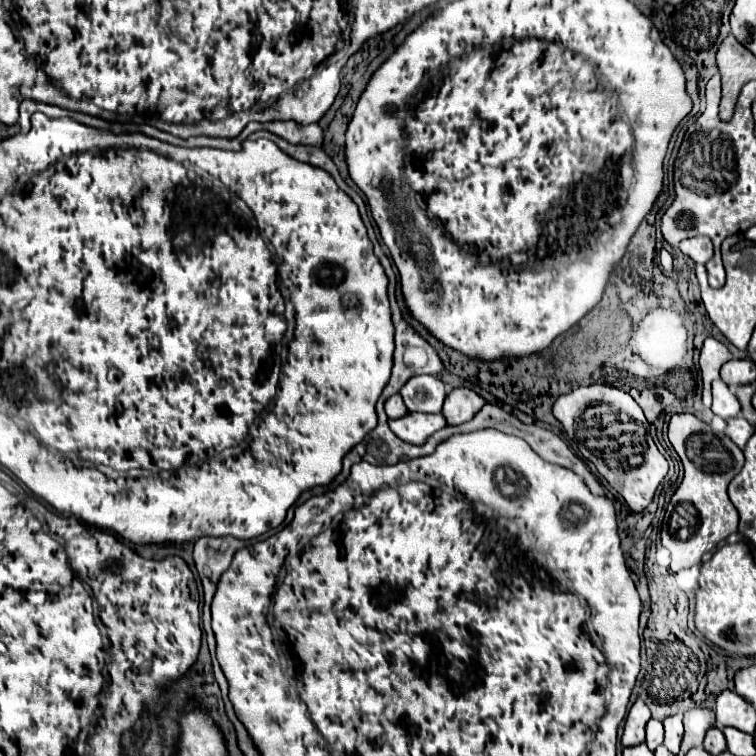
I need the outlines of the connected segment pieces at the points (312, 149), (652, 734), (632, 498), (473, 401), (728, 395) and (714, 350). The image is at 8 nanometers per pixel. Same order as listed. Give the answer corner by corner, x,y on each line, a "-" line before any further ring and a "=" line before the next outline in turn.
267,130
257,132
257,136
259,136
259,138
269,138
269,140
273,140
281,150
285,150
287,154
291,154
291,156
297,158
299,162
307,162
307,164
313,164
313,166
319,166
319,168
331,172
333,178
335,178
335,182
339,184
339,188
341,188
343,192
347,192
347,194
353,198
353,202
359,206
359,212
361,212
361,218
363,218
363,196
361,196
359,192
355,192
355,190
341,178
341,174
339,174
335,162
325,154
323,148
317,148
317,146
303,146
303,144
291,144
291,142
283,140
281,136
277,138
275,134
271,134
271,132
267,132
=
649,720
647,722
647,746
651,748
651,750
655,750
657,746
661,746
663,744
663,736
665,736
665,730
663,730
663,722
659,722
659,720
=
591,384
559,396
553,404
553,414
563,424
567,436
577,442
581,456
595,464
597,472
625,498
633,512
643,512
667,476
667,460
657,450
639,404
615,386
=
455,388
447,394
443,404
443,416
447,424
463,424
469,422
485,404
485,398
479,396
471,388
=
721,380
713,382
713,412
725,420
733,416
741,416
741,404
737,396
=
707,338
701,348
699,368
703,376
703,404
705,408
711,408
711,382
719,378
721,366
731,360
731,352
725,344
721,344
715,338

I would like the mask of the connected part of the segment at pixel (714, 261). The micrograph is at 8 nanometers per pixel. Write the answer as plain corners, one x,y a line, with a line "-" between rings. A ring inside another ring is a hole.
721,254
719,256
713,256
707,262
707,268
709,268
711,286
721,286
725,282
725,270
723,270
723,264
721,264

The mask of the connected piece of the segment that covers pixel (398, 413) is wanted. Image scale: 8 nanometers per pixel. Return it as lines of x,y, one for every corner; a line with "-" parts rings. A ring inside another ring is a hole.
395,394
395,396
391,396
391,398
385,402
385,412
387,412
389,418
395,420
395,418
403,418
409,410
407,410
403,398
401,398
399,394

